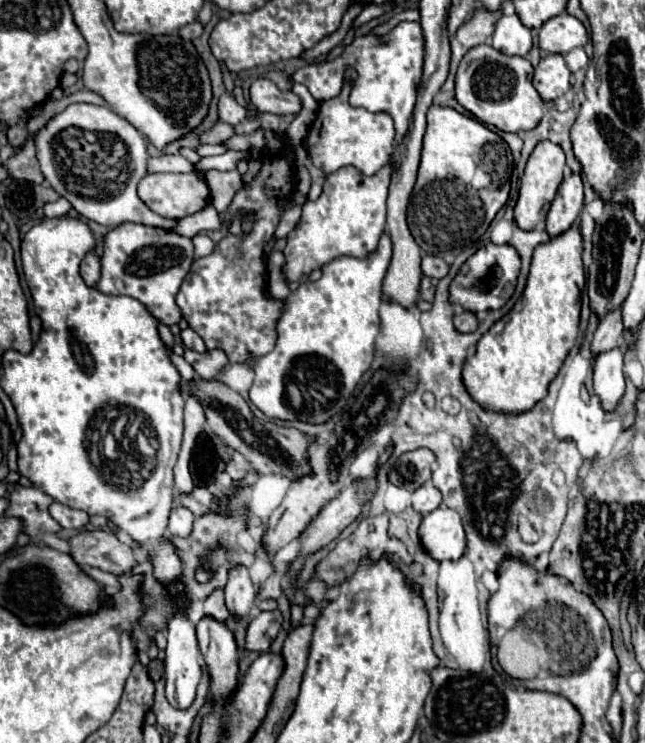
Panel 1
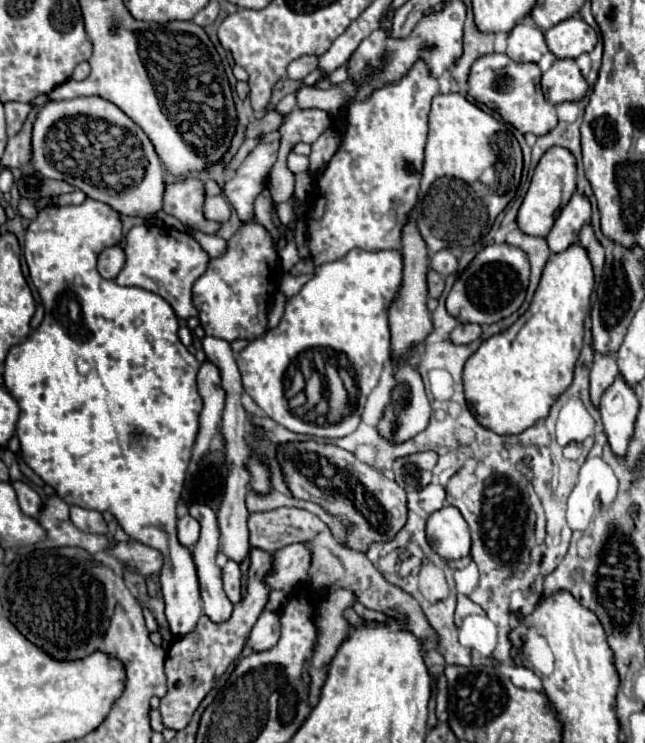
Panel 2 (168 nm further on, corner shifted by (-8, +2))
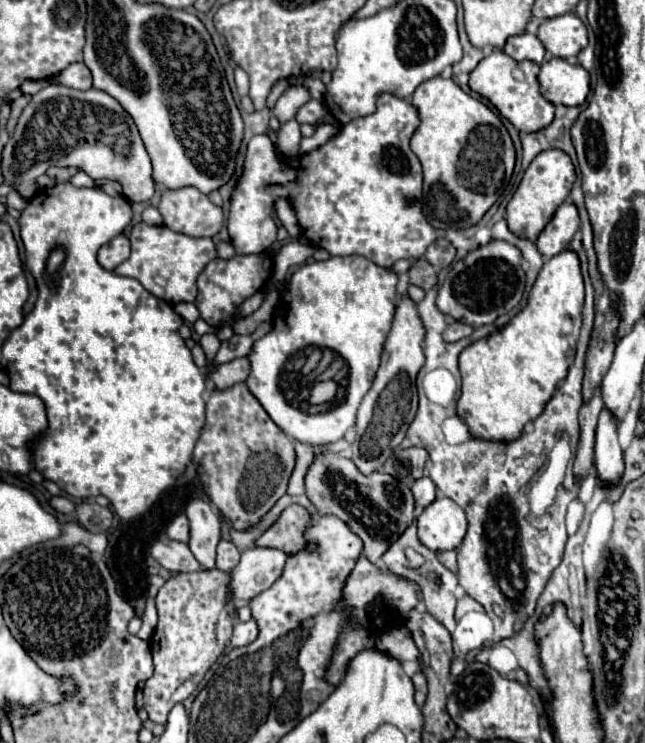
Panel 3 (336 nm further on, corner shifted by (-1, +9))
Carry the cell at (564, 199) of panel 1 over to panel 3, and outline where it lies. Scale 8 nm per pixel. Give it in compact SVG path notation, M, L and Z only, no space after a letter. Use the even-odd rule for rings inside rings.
M561 204L553 216L553 220L545 226L545 230L537 238L537 250L545 258L553 258L559 252L569 248L573 234L579 230L579 214L575 204Z

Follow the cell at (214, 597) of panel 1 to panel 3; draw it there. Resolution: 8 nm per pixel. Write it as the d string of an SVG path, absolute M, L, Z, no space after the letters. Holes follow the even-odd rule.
M221 540L219 546L217 546L217 564L215 564L215 568L223 570L223 572L229 572L239 562L239 556L241 556L241 552L237 550L237 546L233 542Z

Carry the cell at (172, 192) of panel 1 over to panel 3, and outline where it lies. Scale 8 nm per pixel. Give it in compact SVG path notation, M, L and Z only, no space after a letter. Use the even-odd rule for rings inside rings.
M179 188L179 190L165 190L161 196L161 204L159 204L159 212L163 214L165 226L187 234L187 236L205 236L205 238L213 238L221 226L223 226L223 210L215 204L209 202L209 198L205 194L201 194L197 188Z

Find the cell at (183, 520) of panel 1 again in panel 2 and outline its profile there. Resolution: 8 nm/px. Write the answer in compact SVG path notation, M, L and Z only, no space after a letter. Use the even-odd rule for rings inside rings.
M182 515L178 519L178 541L184 547L192 547L196 545L198 537L200 537L200 523L192 515Z

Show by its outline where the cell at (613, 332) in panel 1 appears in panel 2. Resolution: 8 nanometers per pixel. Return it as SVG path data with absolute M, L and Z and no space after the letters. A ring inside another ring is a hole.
M596 353L594 355L594 367L592 367L592 373L590 373L590 397L592 397L596 407L598 407L600 395L610 387L610 383L614 381L616 375L618 375L616 357Z

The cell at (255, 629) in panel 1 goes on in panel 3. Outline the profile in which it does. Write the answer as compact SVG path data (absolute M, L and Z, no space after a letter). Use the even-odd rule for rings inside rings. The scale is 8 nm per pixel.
M249 620L249 622L237 622L235 626L233 626L233 636L231 636L231 640L229 640L229 646L231 648L239 648L239 646L247 646L247 644L251 644L255 638L257 638L257 634L259 634L259 628L257 628L257 624L255 624L255 620Z

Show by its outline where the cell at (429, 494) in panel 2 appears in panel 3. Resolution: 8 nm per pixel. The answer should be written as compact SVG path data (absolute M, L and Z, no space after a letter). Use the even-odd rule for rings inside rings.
M423 476L419 478L415 484L413 484L413 496L415 496L415 502L419 506L429 506L435 498L437 498L437 488L433 484L433 480L429 476Z

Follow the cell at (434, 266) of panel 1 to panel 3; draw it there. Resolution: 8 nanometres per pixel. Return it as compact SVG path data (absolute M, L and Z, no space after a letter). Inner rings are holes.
M439 238L439 240L435 240L435 242L427 248L425 256L427 256L427 260L429 260L437 270L441 270L441 268L451 266L451 262L453 262L453 258L455 258L455 248L453 248L453 244L451 244L449 240Z

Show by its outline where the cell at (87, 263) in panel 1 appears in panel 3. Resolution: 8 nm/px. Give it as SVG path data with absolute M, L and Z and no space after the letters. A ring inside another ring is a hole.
M119 234L117 238L113 238L109 244L105 244L101 250L99 250L99 264L105 268L105 270L115 270L121 262L125 262L131 254L131 244L129 244L129 238L125 234Z

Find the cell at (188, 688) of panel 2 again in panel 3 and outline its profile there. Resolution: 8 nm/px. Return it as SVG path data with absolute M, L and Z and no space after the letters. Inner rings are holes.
M217 568L171 576L161 586L155 600L159 622L149 640L155 670L145 682L143 702L149 720L165 722L167 712L197 688L207 670L225 650L233 632L235 616L231 616L231 608L235 606L231 596L227 596L227 572Z

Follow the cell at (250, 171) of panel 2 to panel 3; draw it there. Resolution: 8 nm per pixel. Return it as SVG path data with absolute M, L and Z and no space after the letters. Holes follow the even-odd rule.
M379 96L377 112L355 118L341 128L327 144L309 154L283 160L275 152L275 144L267 134L253 136L247 146L243 176L231 196L231 212L227 220L229 238L237 254L261 254L277 240L278 227L273 219L275 198L287 198L299 218L303 236L317 248L329 250L333 256L361 254L381 268L393 266L397 260L417 260L427 246L445 236L445 230L433 228L423 216L423 172L417 156L409 150L409 140L419 126L419 116L411 102L397 96Z

